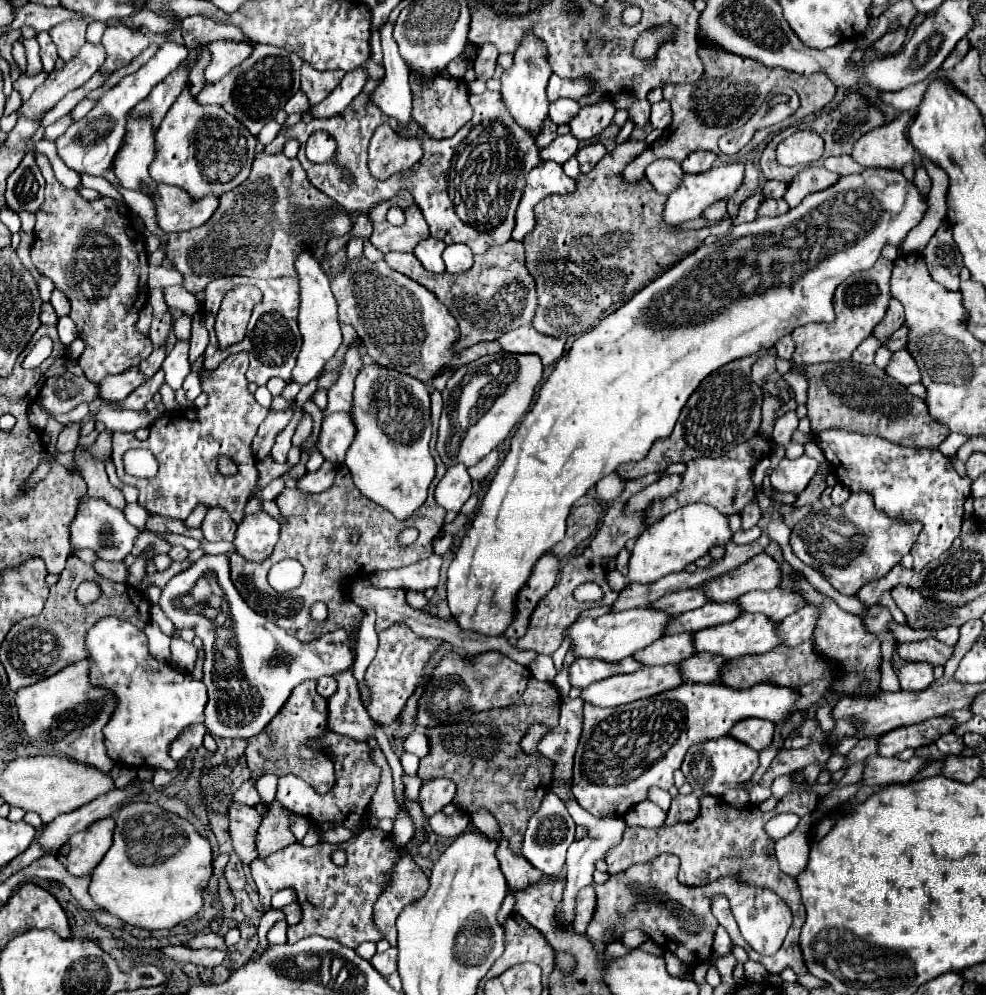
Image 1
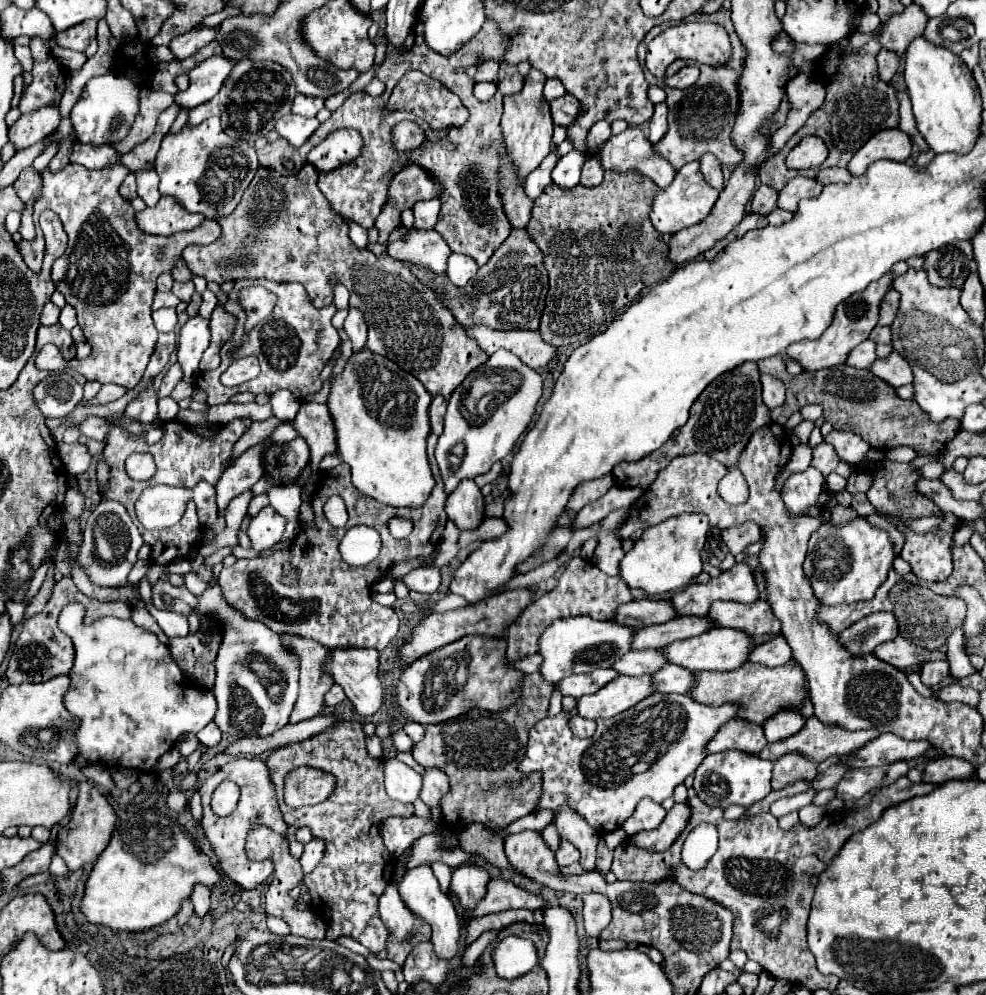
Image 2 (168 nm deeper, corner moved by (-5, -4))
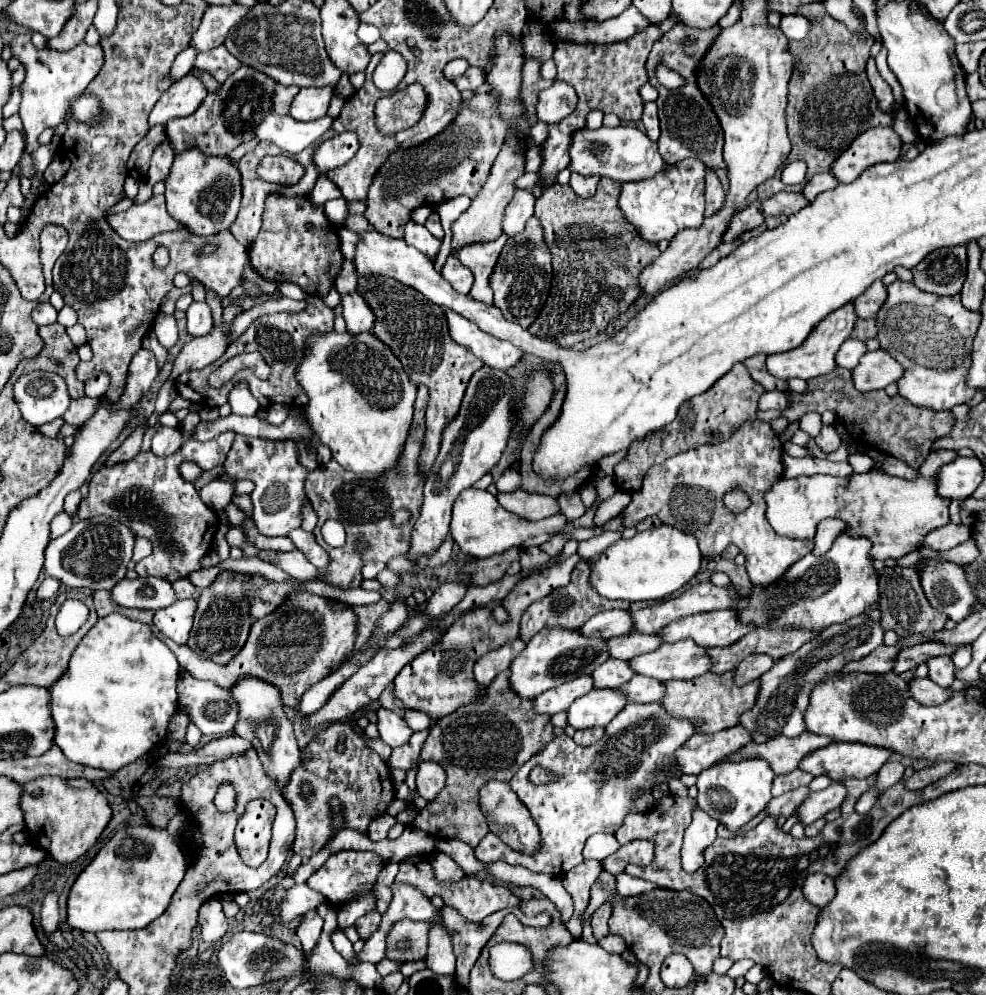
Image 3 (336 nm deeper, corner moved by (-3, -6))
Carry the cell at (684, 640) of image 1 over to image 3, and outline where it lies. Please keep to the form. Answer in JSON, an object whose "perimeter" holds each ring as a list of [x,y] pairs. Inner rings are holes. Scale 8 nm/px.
{"perimeter":[[[610,658],[608,662],[600,664],[590,676],[594,680],[594,688],[620,688],[634,676],[634,672],[628,662]]]}

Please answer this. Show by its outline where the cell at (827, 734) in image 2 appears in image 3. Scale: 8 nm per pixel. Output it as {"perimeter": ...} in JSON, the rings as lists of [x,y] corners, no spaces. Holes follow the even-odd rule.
{"perimeter":[[[802,732],[802,734],[796,736],[796,738],[784,738],[784,736],[780,736],[780,738],[772,738],[770,742],[764,742],[764,744],[754,744],[754,742],[750,742],[748,746],[740,748],[738,752],[734,752],[734,754],[730,754],[728,758],[722,758],[722,760],[740,762],[740,760],[748,760],[748,758],[762,758],[762,760],[766,760],[766,762],[770,764],[770,768],[774,770],[774,774],[780,776],[780,774],[790,774],[792,770],[796,770],[798,762],[800,762],[806,754],[810,754],[810,752],[814,752],[814,750],[830,744],[830,742],[832,742],[832,740],[830,740],[828,736],[818,736],[818,734]]]}

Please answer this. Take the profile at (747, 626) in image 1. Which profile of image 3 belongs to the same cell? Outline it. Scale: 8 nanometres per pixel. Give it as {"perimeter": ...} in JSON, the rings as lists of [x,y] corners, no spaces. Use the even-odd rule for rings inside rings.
{"perimeter":[[[680,640],[674,644],[660,644],[656,650],[630,660],[630,668],[636,674],[666,680],[692,680],[710,670],[712,662],[706,650],[692,640]]]}

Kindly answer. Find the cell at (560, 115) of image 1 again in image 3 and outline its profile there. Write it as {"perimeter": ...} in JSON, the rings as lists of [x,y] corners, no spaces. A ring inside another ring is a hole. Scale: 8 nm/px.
{"perimeter":[[[554,80],[554,84],[546,90],[542,90],[538,94],[538,102],[536,102],[536,116],[542,122],[560,122],[562,118],[566,118],[568,114],[574,112],[578,102],[578,96],[574,92],[574,88],[568,82],[558,82]]]}

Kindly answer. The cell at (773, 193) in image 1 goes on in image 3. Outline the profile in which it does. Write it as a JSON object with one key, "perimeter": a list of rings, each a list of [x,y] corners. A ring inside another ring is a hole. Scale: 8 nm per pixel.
{"perimeter":[[[754,200],[752,204],[748,204],[744,210],[736,212],[722,236],[722,242],[732,242],[736,236],[740,236],[742,232],[748,232],[752,228],[758,228],[760,224],[764,224],[764,216],[762,216],[762,206],[760,200]]]}

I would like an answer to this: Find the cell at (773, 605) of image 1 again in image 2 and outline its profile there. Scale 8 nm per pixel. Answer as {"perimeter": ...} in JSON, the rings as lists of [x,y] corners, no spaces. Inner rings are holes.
{"perimeter":[[[756,600],[750,604],[718,602],[710,610],[710,618],[714,618],[718,626],[740,628],[752,636],[780,632],[780,622],[776,620],[768,600]]]}

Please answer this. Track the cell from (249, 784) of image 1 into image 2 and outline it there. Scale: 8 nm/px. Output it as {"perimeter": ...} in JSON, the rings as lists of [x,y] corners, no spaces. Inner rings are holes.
{"perimeter":[[[344,720],[344,722],[338,722],[336,726],[328,728],[326,732],[314,736],[314,738],[308,738],[304,742],[290,744],[290,746],[284,746],[284,748],[276,748],[266,758],[266,768],[270,768],[270,780],[272,780],[276,789],[278,808],[280,808],[286,824],[294,824],[296,828],[300,828],[300,824],[308,826],[312,830],[312,836],[326,840],[324,858],[302,880],[302,884],[308,888],[310,898],[312,898],[310,900],[310,910],[316,912],[320,918],[324,918],[326,924],[328,924],[326,938],[338,940],[340,936],[350,936],[350,938],[358,940],[360,944],[364,944],[366,948],[370,948],[372,952],[386,950],[386,942],[390,938],[390,932],[380,920],[378,898],[392,880],[394,863],[390,852],[386,850],[386,846],[384,846],[384,842],[382,842],[382,838],[376,830],[376,826],[388,816],[412,816],[414,806],[388,798],[388,794],[384,790],[384,762],[370,758],[370,754],[366,752],[362,724]],[[296,766],[314,766],[314,768],[328,770],[330,774],[334,774],[336,780],[338,780],[338,786],[336,786],[334,794],[330,798],[326,798],[326,802],[320,802],[316,806],[306,806],[306,808],[298,808],[298,810],[288,808],[283,800],[284,776]]]}

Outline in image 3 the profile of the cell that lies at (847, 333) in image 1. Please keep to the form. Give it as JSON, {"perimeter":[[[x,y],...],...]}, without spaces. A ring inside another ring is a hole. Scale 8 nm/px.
{"perimeter":[[[846,304],[846,306],[838,308],[838,310],[834,310],[832,314],[828,314],[828,318],[824,318],[824,322],[816,324],[816,330],[812,330],[812,334],[808,334],[808,338],[798,348],[782,352],[782,354],[770,354],[768,360],[766,360],[768,374],[772,374],[772,376],[776,376],[780,380],[788,380],[788,378],[810,380],[810,378],[828,374],[836,366],[834,356],[836,356],[840,344],[850,338],[850,332],[854,328],[856,318],[858,316],[856,316],[852,304]]]}

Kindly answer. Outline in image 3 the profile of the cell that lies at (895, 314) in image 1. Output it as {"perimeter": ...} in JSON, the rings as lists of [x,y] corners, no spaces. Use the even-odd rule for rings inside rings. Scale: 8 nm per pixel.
{"perimeter":[[[876,280],[864,294],[860,294],[860,298],[856,298],[854,310],[858,314],[858,318],[876,318],[880,306],[886,300],[886,286],[882,284],[882,280]]]}

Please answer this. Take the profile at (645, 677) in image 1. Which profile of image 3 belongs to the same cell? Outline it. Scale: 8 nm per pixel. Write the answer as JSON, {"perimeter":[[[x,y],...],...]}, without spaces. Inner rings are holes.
{"perimeter":[[[590,690],[568,708],[568,724],[574,730],[606,726],[626,704],[626,696],[614,690]]]}

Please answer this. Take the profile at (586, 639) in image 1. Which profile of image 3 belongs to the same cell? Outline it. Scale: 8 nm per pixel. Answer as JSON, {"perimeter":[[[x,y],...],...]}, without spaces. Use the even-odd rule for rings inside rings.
{"perimeter":[[[560,626],[548,628],[538,632],[528,646],[512,660],[510,666],[510,686],[512,690],[526,700],[532,700],[540,696],[542,692],[556,688],[564,682],[574,680],[582,674],[592,674],[594,668],[598,668],[602,662],[606,662],[610,656],[606,652],[606,640],[604,638],[586,638],[576,630],[564,630]]]}

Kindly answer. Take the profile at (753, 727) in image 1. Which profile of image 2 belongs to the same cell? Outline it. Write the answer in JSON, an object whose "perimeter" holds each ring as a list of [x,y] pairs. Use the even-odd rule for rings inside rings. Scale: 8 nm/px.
{"perimeter":[[[734,718],[726,722],[716,736],[708,742],[708,754],[712,752],[722,752],[722,750],[742,750],[748,754],[758,754],[762,748],[768,744],[764,738],[764,730],[760,724]]]}

